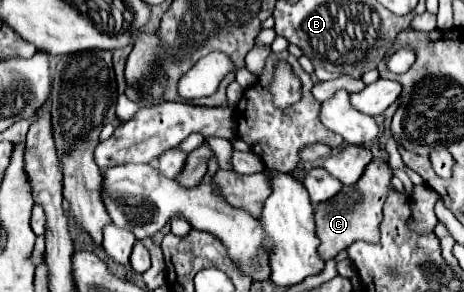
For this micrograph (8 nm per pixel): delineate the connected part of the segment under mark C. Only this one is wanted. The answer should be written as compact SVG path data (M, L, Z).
M371 161L361 175L361 179L351 185L343 187L335 197L319 203L315 207L315 225L317 225L317 237L321 241L319 245L319 257L333 259L339 251L347 249L357 239L377 239L379 223L381 223L381 207L385 201L385 193L389 191L391 183L391 167L385 161Z

